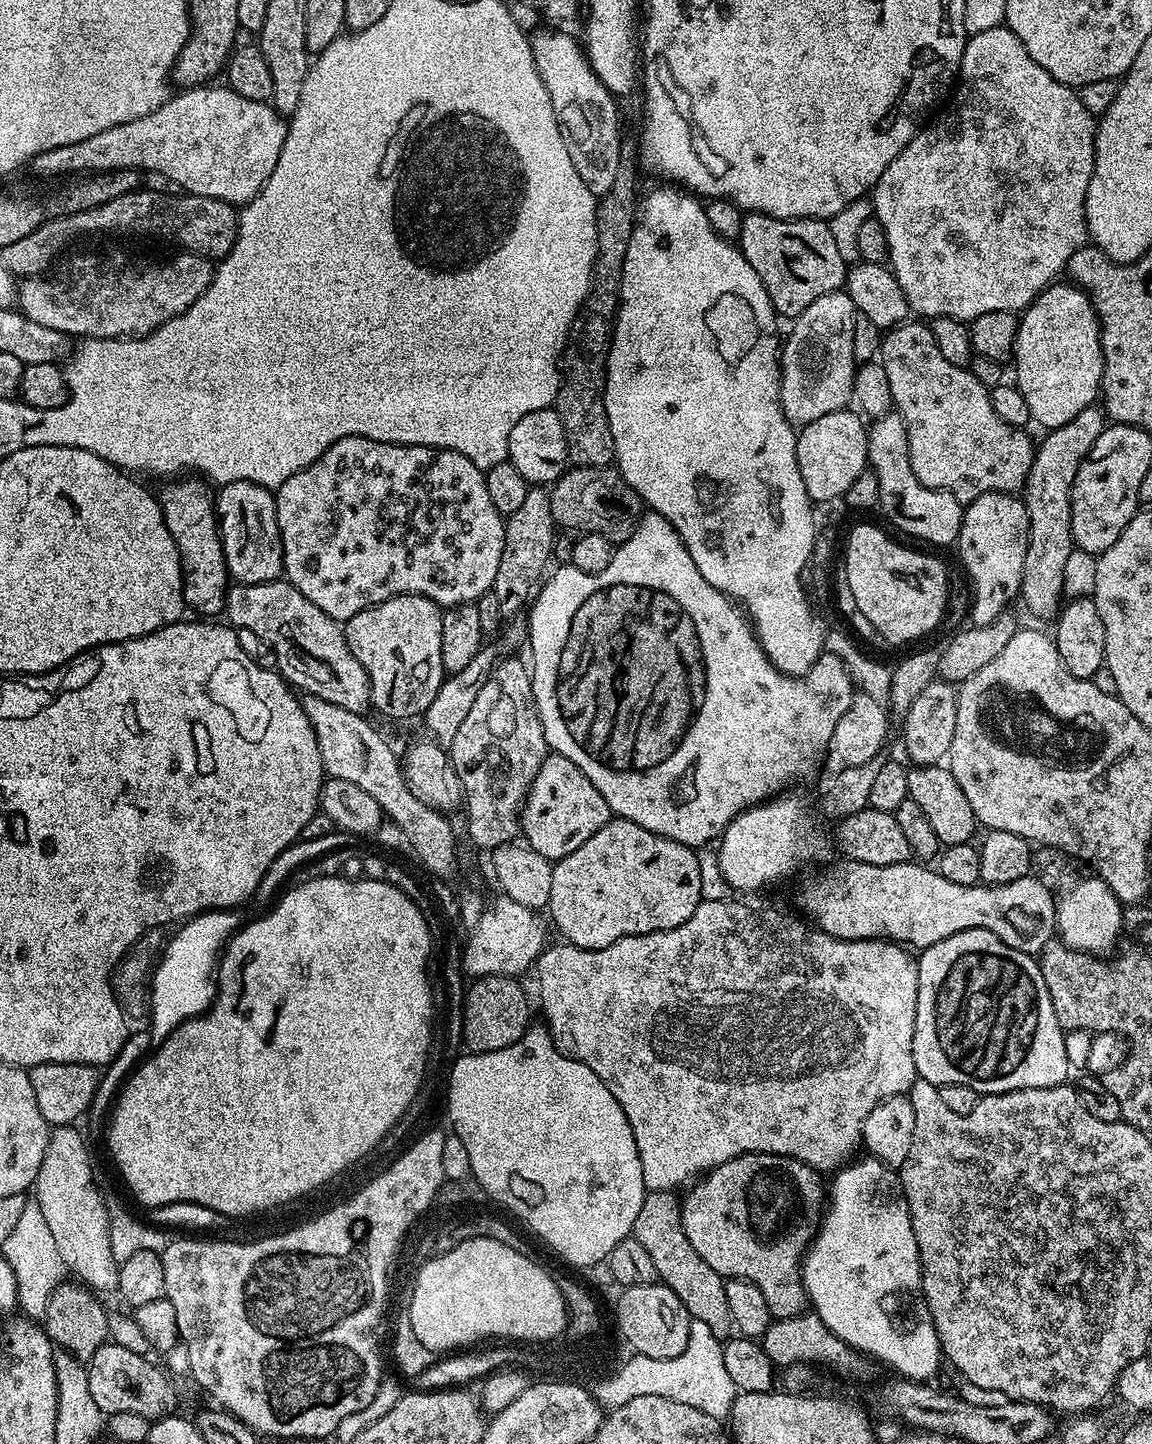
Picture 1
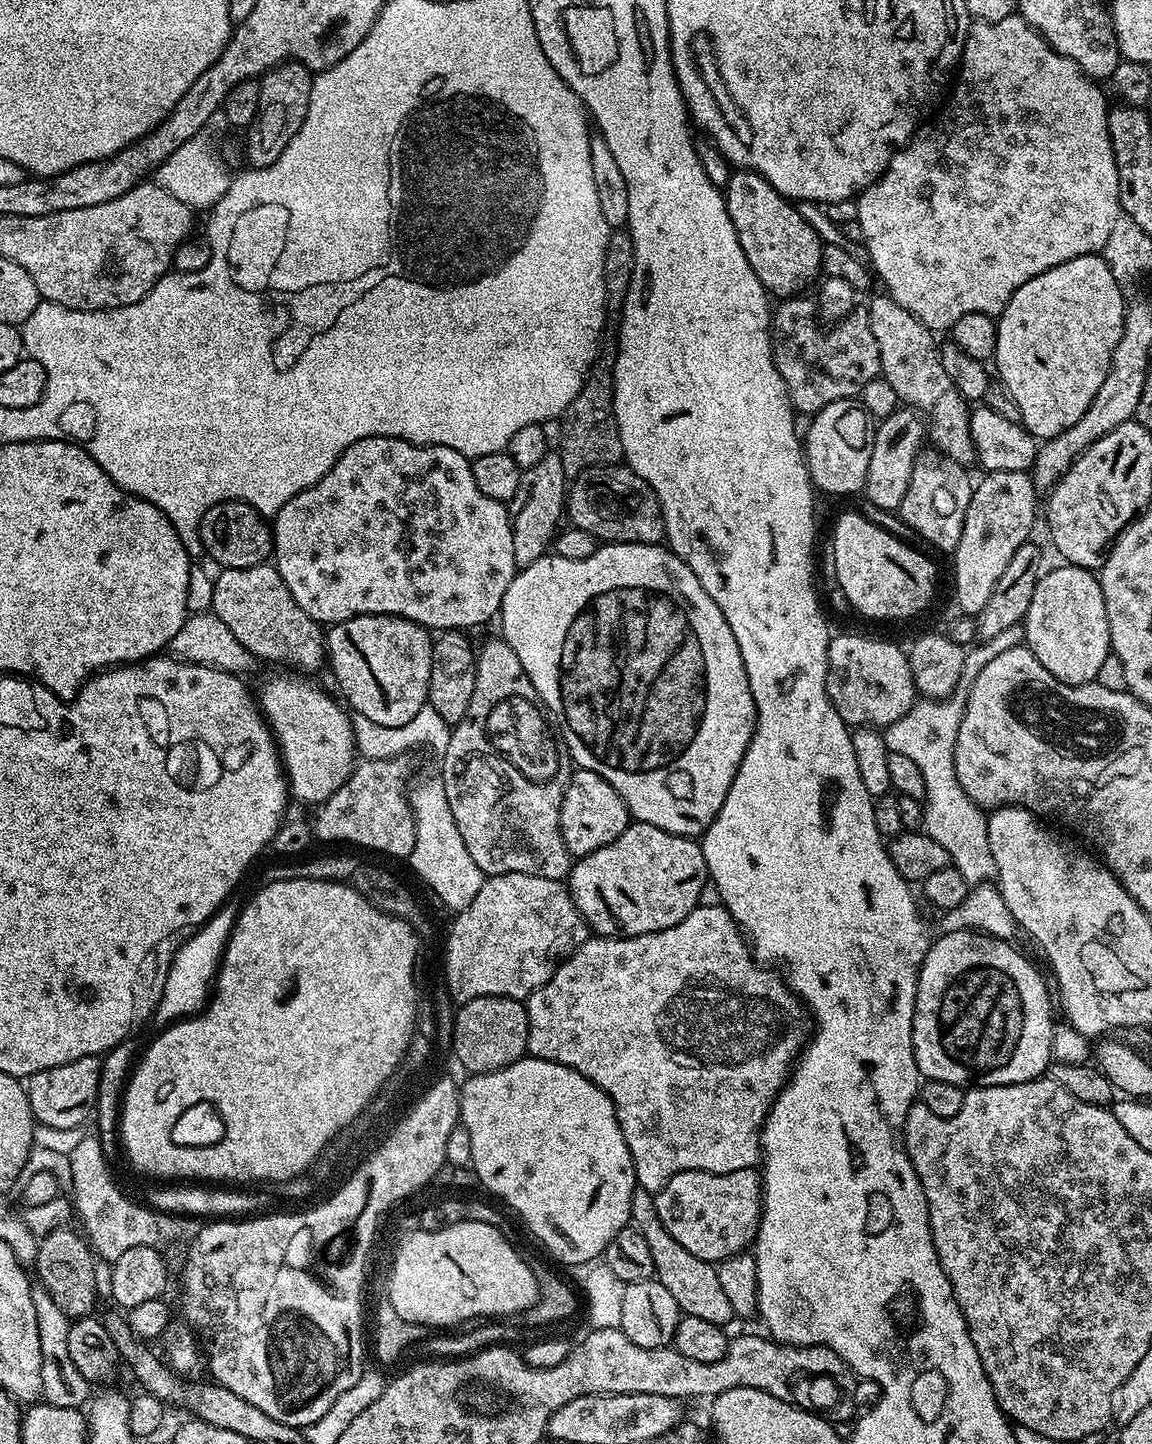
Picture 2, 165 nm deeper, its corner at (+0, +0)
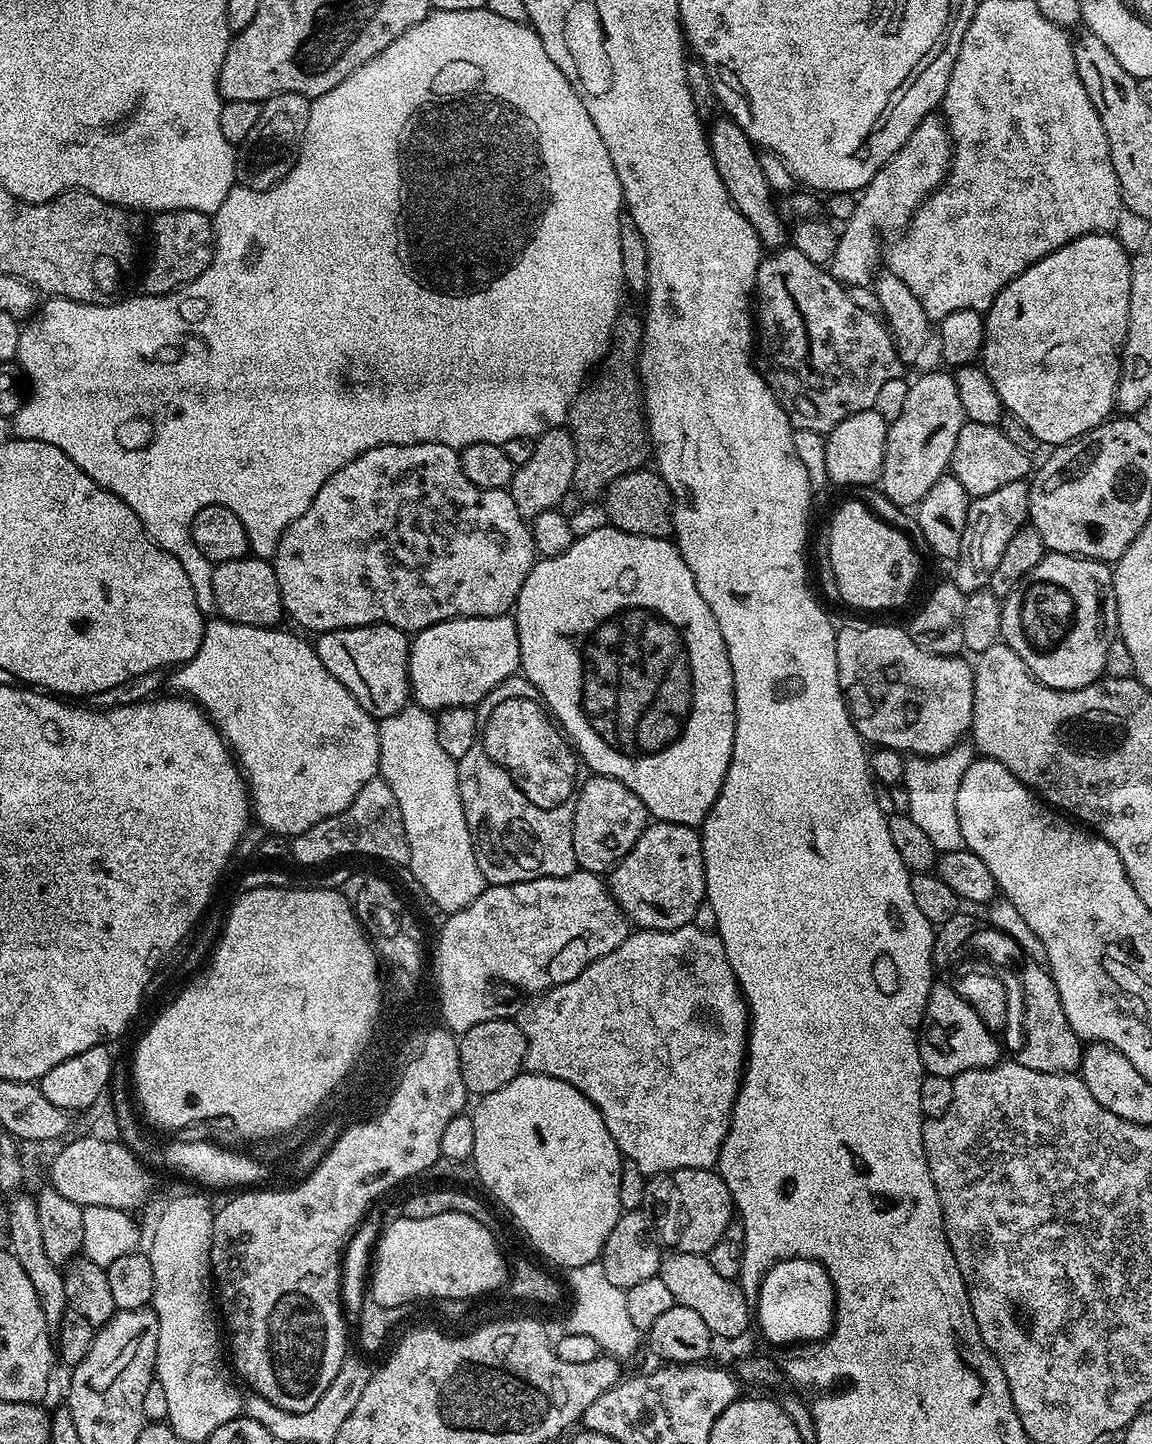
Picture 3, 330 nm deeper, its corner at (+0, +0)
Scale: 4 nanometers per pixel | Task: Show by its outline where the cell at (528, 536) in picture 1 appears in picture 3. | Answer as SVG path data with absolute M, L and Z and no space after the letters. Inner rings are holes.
M567 427L551 428L543 432L536 440L534 454L530 454L530 462L519 465L512 475L510 491L514 498L514 506L518 506L518 514L525 521L535 520L538 514L559 509L562 498L572 488L576 451L572 441L572 433Z

